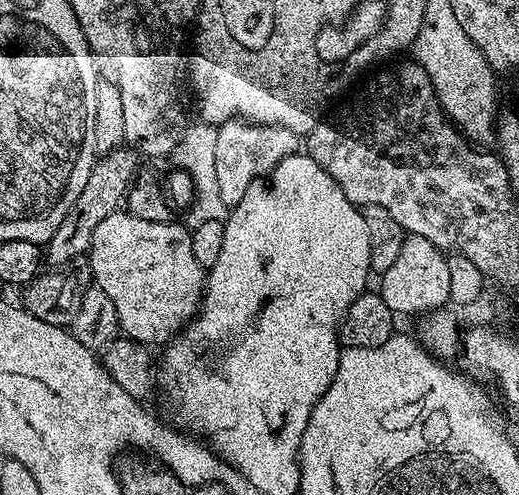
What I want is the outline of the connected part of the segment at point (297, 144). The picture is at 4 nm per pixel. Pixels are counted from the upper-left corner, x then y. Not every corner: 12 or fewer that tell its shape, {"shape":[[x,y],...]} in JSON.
{"shape":[[229,119],[215,141],[215,174],[230,209],[251,181],[298,154],[286,127]]}

